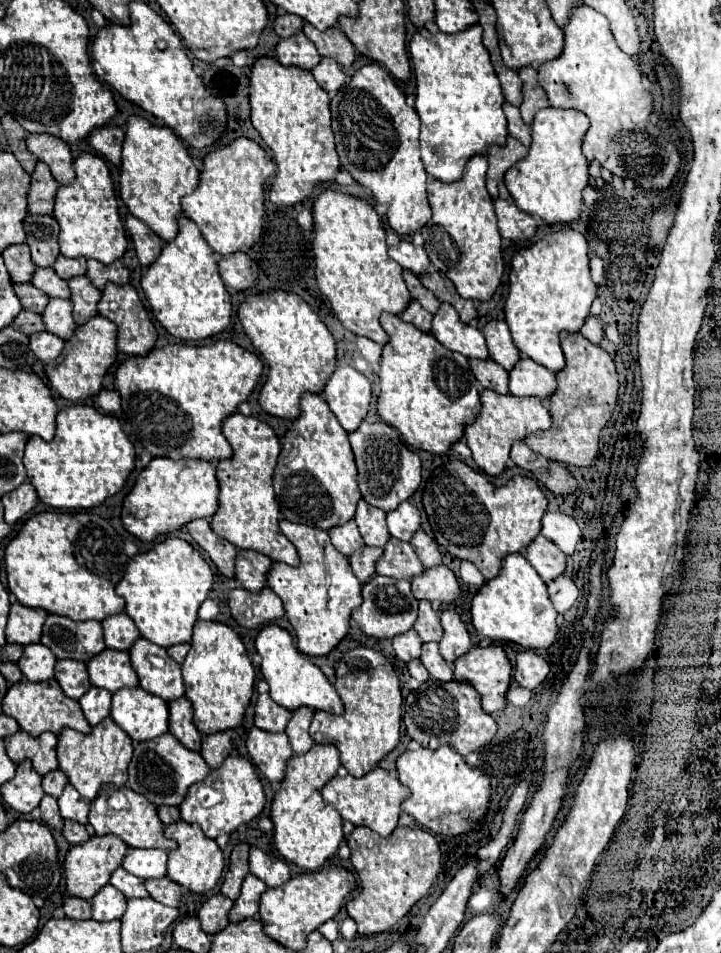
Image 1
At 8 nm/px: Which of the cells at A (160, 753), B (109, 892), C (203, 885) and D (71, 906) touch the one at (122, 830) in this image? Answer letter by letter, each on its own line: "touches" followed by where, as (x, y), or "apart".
A: touches (143, 795)
B: apart
C: touches (169, 838)
D: apart

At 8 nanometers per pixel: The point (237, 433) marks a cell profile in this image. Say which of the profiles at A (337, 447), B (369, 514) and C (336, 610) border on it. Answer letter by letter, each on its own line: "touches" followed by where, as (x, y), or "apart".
A: touches (272, 483)
B: apart
C: touches (291, 543)

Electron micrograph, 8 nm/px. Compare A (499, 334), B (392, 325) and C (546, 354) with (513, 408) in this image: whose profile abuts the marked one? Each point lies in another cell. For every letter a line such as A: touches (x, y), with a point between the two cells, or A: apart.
A: apart
B: touches (476, 415)
C: apart

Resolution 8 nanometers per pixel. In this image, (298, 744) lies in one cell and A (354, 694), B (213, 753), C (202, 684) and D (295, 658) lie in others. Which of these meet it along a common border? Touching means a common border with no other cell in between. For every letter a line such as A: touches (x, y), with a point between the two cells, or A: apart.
A: touches (309, 726)
B: apart
C: apart
D: touches (303, 705)

